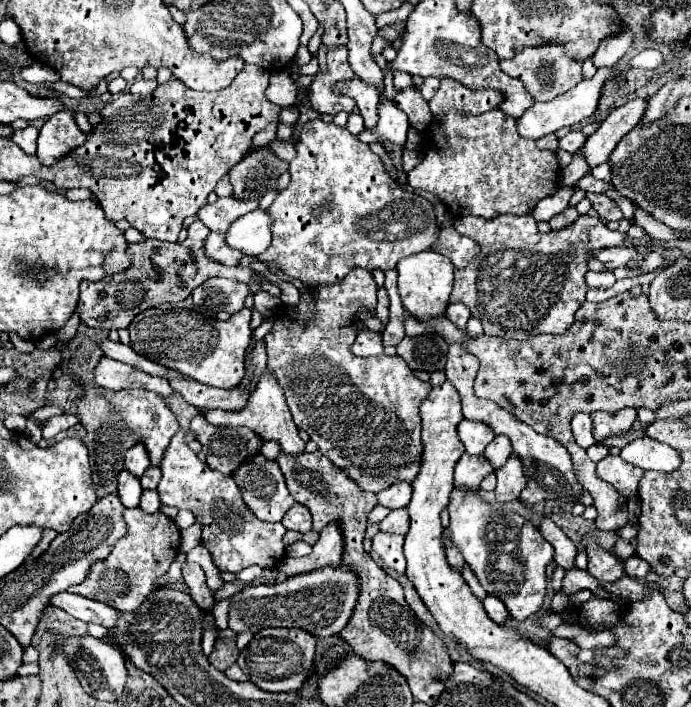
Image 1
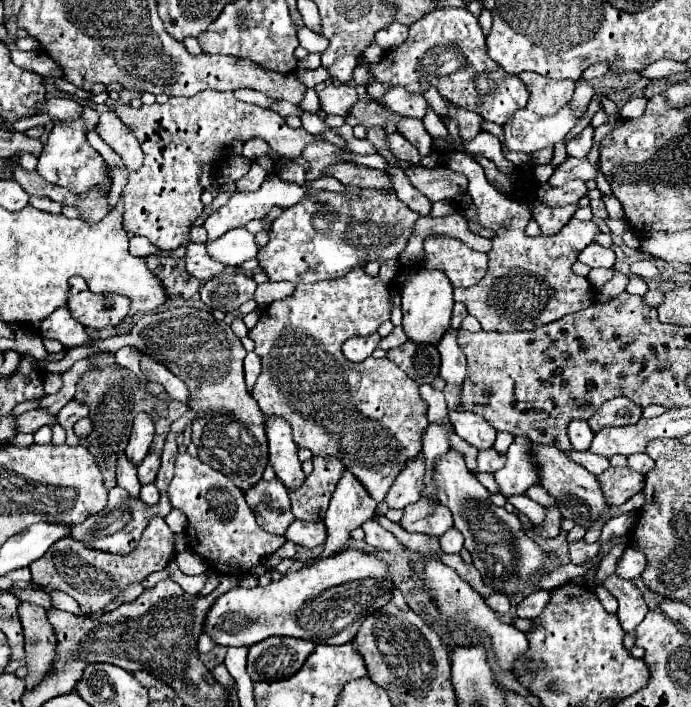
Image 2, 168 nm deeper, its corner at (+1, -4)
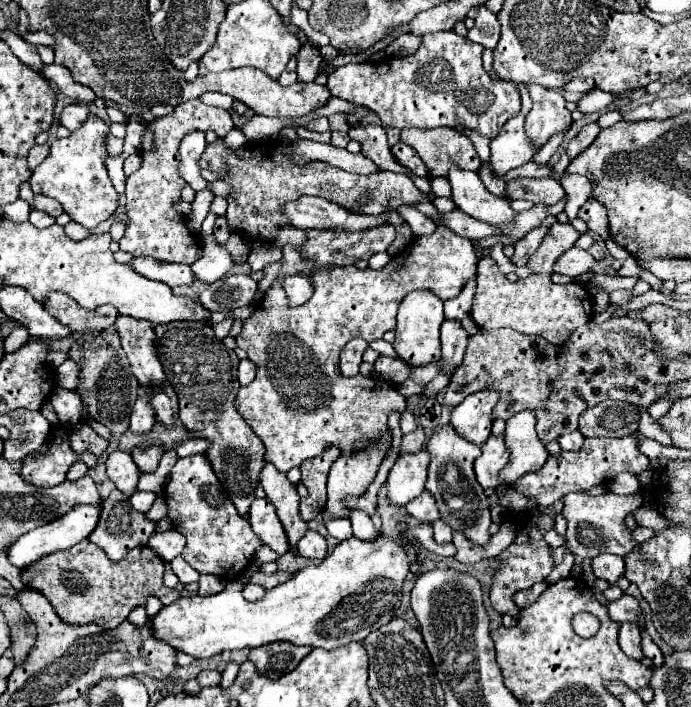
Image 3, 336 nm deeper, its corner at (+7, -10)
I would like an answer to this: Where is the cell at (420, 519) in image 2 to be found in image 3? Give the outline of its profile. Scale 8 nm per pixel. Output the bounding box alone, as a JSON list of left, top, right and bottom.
[406,490,440,522]

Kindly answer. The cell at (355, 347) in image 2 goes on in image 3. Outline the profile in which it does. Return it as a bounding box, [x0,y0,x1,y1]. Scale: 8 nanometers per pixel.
[338,338,368,376]

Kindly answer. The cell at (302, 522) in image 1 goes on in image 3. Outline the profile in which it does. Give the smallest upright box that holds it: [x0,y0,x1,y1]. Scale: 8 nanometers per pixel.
[298,532,328,558]

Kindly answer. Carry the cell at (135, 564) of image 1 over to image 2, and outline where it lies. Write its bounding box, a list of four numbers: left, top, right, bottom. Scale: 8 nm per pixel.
[30,516,176,614]

